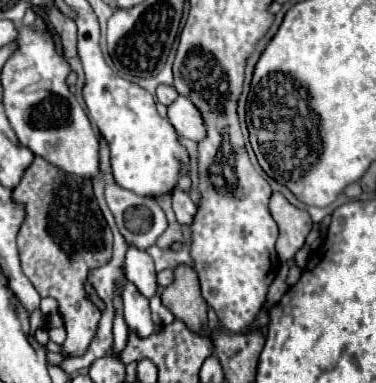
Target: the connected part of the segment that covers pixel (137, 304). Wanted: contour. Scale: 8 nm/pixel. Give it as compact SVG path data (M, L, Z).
M131 281L123 287L123 305L125 305L125 323L131 331L135 331L139 337L147 337L155 331L155 323L151 319L149 311L149 299L131 285Z

